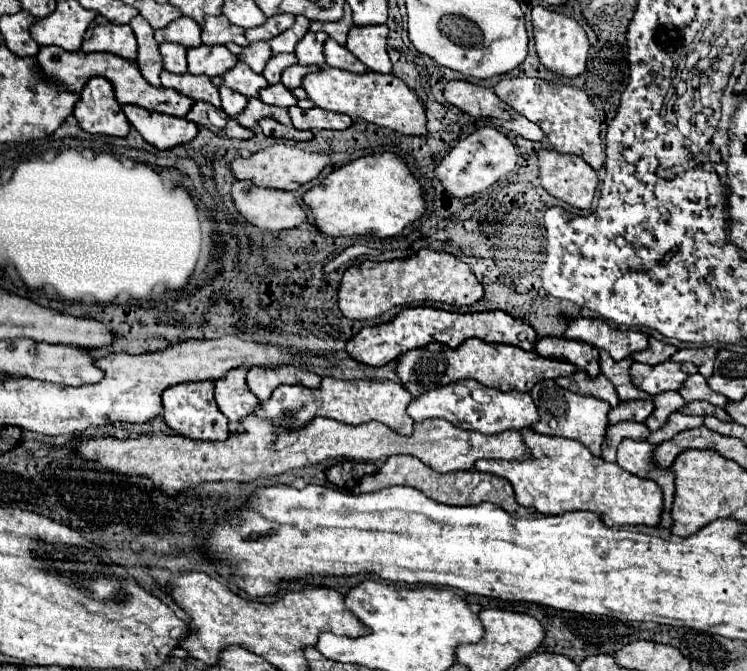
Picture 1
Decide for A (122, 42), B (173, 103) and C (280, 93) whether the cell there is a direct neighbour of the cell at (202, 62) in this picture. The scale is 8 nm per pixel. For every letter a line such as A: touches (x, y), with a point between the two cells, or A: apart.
A: apart
B: apart
C: apart

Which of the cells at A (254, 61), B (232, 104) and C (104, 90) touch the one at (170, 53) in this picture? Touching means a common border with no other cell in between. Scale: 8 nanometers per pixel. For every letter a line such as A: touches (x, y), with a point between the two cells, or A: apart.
A: apart
B: apart
C: apart

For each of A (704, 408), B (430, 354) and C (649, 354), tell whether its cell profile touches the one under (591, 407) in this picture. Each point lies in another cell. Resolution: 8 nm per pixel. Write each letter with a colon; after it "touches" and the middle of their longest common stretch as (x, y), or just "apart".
A: apart
B: touches (541, 380)
C: apart

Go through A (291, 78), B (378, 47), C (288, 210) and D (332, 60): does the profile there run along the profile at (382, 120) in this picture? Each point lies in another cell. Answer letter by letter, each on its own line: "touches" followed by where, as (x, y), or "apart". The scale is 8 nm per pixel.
A: touches (302, 83)
B: touches (380, 72)
C: apart
D: touches (347, 70)

